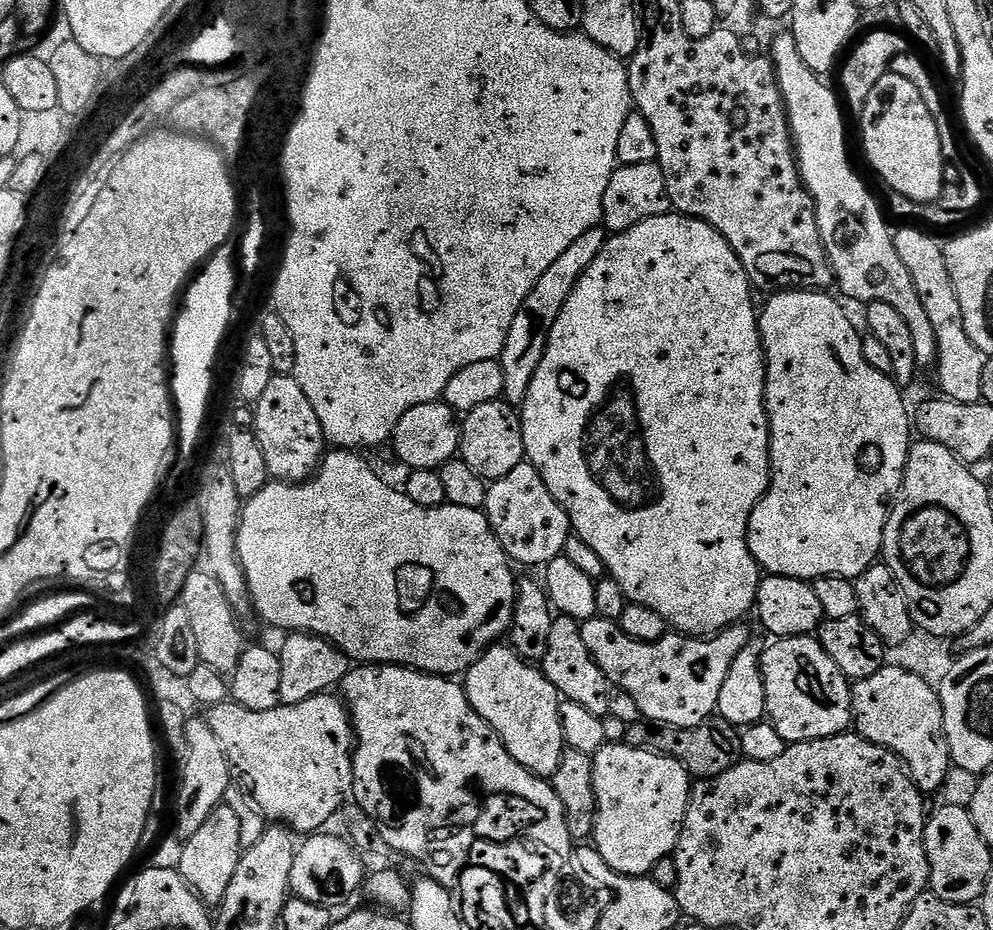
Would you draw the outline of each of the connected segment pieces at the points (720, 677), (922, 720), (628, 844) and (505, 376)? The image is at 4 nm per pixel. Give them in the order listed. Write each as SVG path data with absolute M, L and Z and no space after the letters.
M597 615L583 621L580 629L594 662L598 662L613 686L638 702L643 719L693 728L716 712L722 682L726 682L726 674L730 674L734 658L738 658L750 643L744 627L743 623L733 624L731 628L707 638L669 634L653 644L630 638L617 621Z
M885 666L878 674L852 684L852 714L855 731L899 756L921 792L943 789L946 774L953 767L952 752L944 733L940 694L933 685L905 668Z
M623 742L605 744L592 765L596 795L594 847L617 874L647 877L659 860L675 853L693 781L674 758L631 748Z
M597 226L586 230L582 238L578 238L558 254L558 258L550 265L550 270L538 278L534 290L522 302L518 314L514 314L514 322L510 326L510 334L506 338L506 346L499 354L502 366L502 382L504 383L503 399L513 406L523 405L526 394L530 390L530 382L534 382L534 374L538 374L538 362L542 362L542 354L548 345L548 335L558 322L558 314L562 314L562 306L566 306L566 298L574 290L574 286L582 278L582 274L602 254L602 246L608 240L610 233L607 228Z

